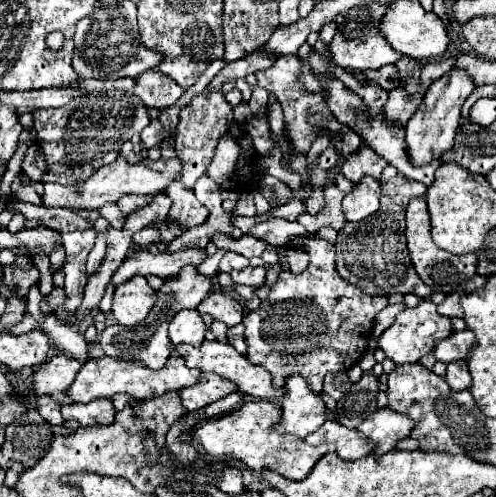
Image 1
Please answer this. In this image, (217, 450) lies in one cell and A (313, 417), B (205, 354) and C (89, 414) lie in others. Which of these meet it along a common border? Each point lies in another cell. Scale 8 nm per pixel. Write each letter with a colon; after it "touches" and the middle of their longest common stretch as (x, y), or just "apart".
A: touches (278, 421)
B: touches (269, 399)
C: apart

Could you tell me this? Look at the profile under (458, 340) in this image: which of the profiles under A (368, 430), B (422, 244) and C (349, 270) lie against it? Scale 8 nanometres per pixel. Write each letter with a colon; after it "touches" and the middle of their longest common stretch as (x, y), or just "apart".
A: apart
B: apart
C: apart

